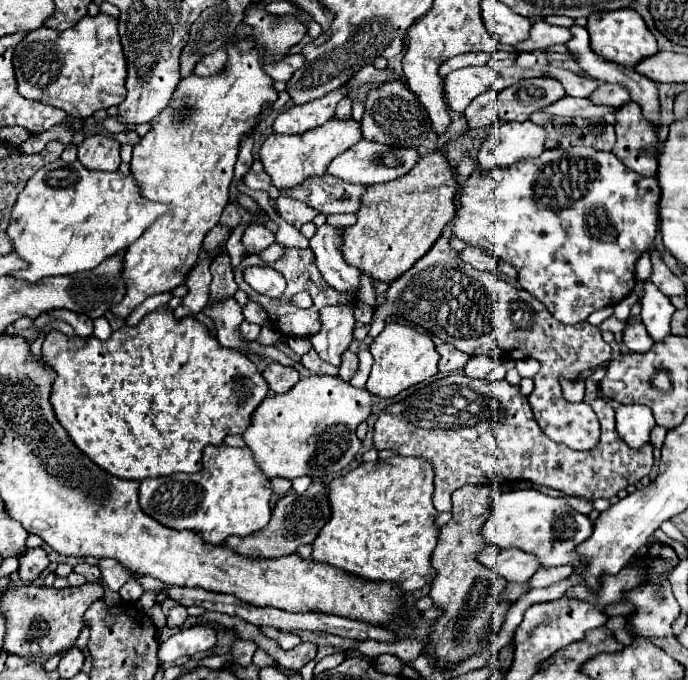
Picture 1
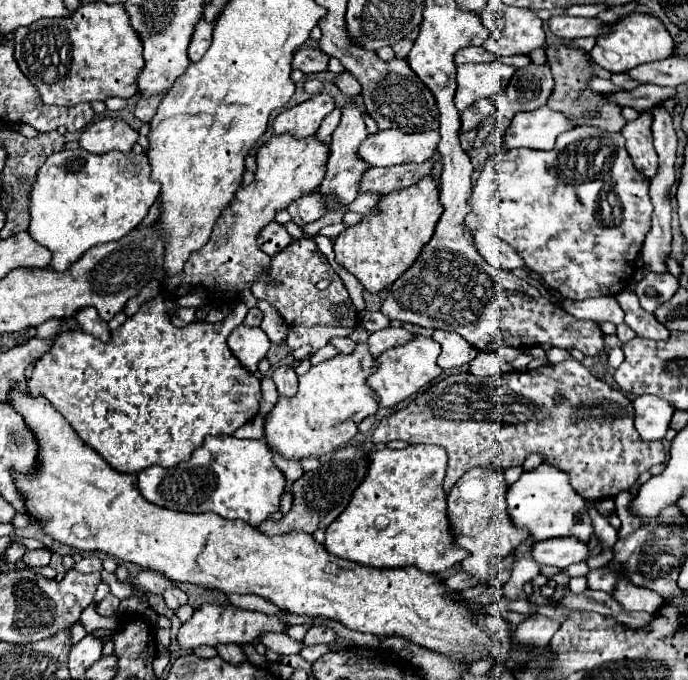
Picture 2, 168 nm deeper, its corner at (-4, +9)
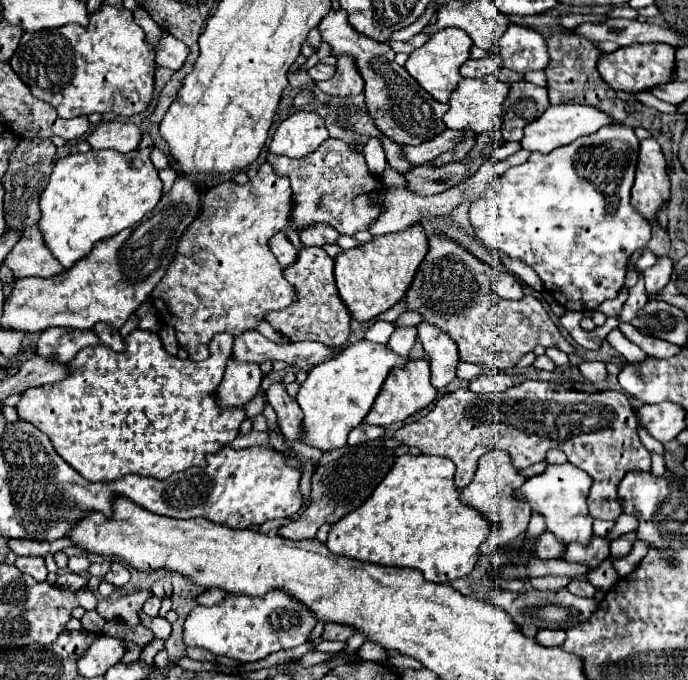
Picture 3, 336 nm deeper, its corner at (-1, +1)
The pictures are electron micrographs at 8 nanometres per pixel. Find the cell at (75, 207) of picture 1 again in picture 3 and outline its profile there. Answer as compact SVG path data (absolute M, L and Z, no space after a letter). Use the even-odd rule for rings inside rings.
M150 147L130 153L88 151L54 163L50 181L40 197L40 233L50 253L70 269L86 257L98 241L118 235L150 213L162 197L162 181L150 161Z

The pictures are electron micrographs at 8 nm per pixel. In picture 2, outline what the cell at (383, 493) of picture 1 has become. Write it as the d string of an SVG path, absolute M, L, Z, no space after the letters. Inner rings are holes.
M409 445L401 451L397 449L383 449L371 455L371 473L367 473L367 481L363 481L363 485L355 491L355 497L351 501L351 505L347 505L347 509L327 527L327 539L325 539L325 549L337 557L361 563L361 565L371 565L371 567L407 567L407 565L415 565L421 571L427 573L443 573L451 567L455 567L457 563L461 563L469 551L461 549L455 545L455 537L451 533L451 523L449 523L449 515L447 515L447 493L443 491L443 479L445 479L445 471L447 471L447 453L437 447L437 445Z

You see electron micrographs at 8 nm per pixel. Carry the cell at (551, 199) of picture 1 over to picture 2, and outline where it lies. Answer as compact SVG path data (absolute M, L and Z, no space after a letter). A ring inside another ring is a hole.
M587 125L561 133L551 151L521 147L491 157L472 186L469 203L471 211L465 217L465 224L467 219L476 224L475 230L468 228L473 237L474 233L485 233L509 243L523 257L527 267L573 301L617 295L631 283L637 269L635 261L651 229L653 213L649 181L643 181L633 169L623 135Z

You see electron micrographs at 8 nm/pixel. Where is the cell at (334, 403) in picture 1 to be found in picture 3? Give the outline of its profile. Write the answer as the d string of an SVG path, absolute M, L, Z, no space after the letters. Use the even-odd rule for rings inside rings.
M358 341L348 345L338 357L320 363L308 373L308 379L300 385L296 401L304 413L302 441L320 451L334 451L346 445L350 429L358 427L368 415L386 375L406 359L392 353L386 345Z

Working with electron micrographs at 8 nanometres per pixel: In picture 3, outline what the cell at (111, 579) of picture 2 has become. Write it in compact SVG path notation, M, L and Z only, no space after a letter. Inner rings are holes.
M138 611L140 615L140 623L150 629L154 633L154 637L160 637L160 639L166 639L170 635L170 623L162 617L148 617L144 611Z

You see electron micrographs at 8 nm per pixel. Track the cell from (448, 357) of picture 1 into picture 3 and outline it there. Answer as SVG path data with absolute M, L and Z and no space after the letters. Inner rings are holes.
M420 323L418 325L418 337L424 345L424 351L430 357L430 367L432 367L432 385L436 389L446 387L456 379L456 365L460 363L456 343L442 333L438 327L430 323Z

